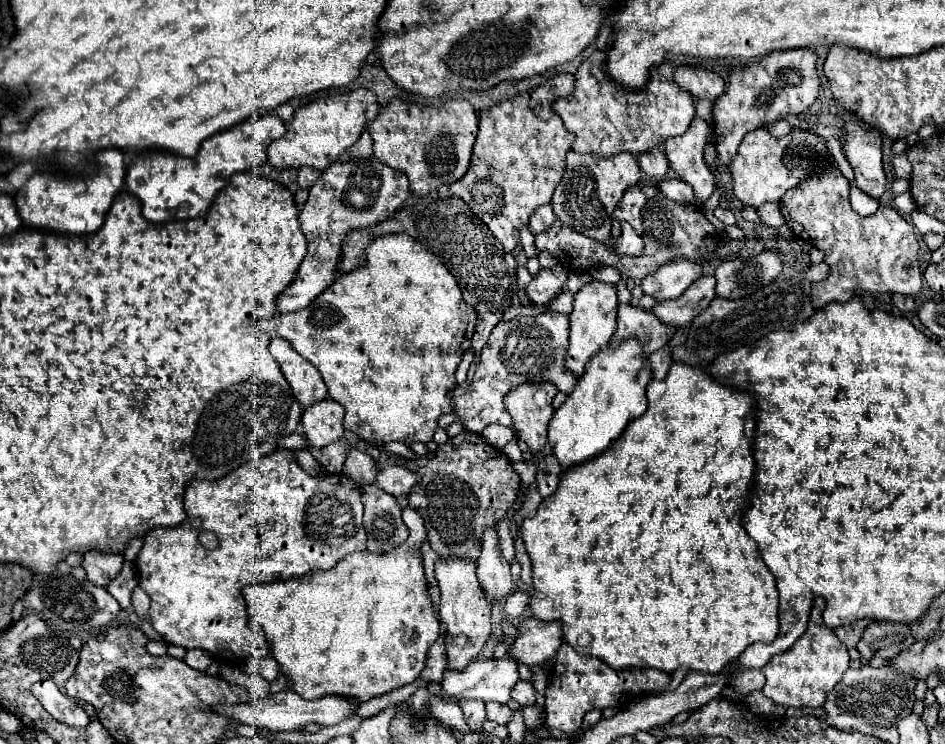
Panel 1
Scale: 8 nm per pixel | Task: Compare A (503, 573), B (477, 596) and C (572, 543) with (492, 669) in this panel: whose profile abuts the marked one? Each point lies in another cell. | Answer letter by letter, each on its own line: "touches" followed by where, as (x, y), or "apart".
A: apart
B: touches (464, 668)
C: apart

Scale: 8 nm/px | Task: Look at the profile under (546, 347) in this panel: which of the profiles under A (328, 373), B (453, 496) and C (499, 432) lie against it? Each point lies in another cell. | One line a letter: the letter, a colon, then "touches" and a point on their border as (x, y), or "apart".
A: touches (453, 399)
B: touches (473, 431)
C: touches (496, 423)

